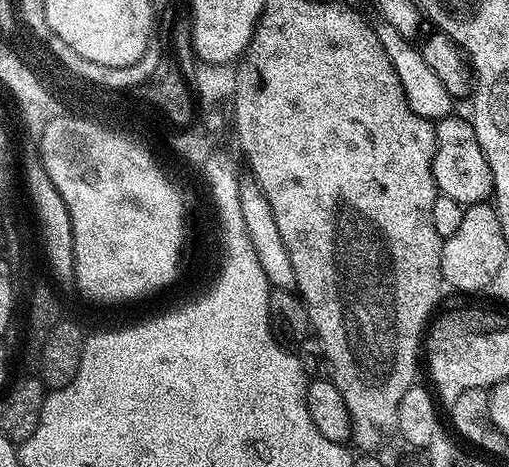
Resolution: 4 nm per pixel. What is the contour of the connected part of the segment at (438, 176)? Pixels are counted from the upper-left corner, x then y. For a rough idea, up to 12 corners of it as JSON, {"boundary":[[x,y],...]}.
{"boundary":[[468,118],[436,120],[438,192],[466,208],[493,194]]}

